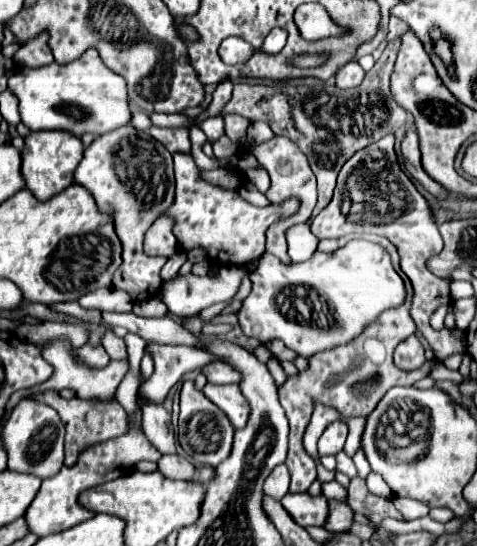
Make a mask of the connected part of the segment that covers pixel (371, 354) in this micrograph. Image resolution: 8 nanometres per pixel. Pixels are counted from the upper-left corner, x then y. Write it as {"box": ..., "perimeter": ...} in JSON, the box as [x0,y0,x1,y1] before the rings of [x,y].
{"box":[279,235,433,493],"perimeter":[[[379,235],[373,239],[377,239],[377,243],[387,249],[387,253],[391,255],[395,271],[399,275],[403,275],[405,287],[407,287],[407,299],[403,301],[401,307],[383,311],[373,323],[369,323],[365,327],[365,331],[361,335],[357,335],[347,345],[339,345],[339,347],[315,353],[309,359],[309,369],[301,371],[297,377],[289,377],[289,381],[279,389],[279,401],[281,401],[283,409],[287,411],[287,419],[289,419],[289,427],[291,427],[291,431],[289,431],[289,455],[285,461],[285,465],[291,473],[291,489],[289,489],[291,493],[305,493],[309,489],[309,485],[317,479],[315,461],[303,449],[303,433],[305,433],[305,427],[309,425],[309,419],[313,413],[313,401],[321,401],[327,407],[335,407],[345,417],[369,415],[391,387],[395,387],[395,385],[411,387],[415,381],[427,377],[429,369],[433,367],[433,363],[427,361],[417,371],[403,371],[403,369],[395,367],[395,363],[393,363],[391,337],[407,337],[407,323],[413,323],[413,319],[409,317],[413,289],[411,289],[409,279],[405,277],[405,273],[399,267],[399,255],[397,255],[397,249],[393,247],[393,243],[385,237],[379,237]]]}

